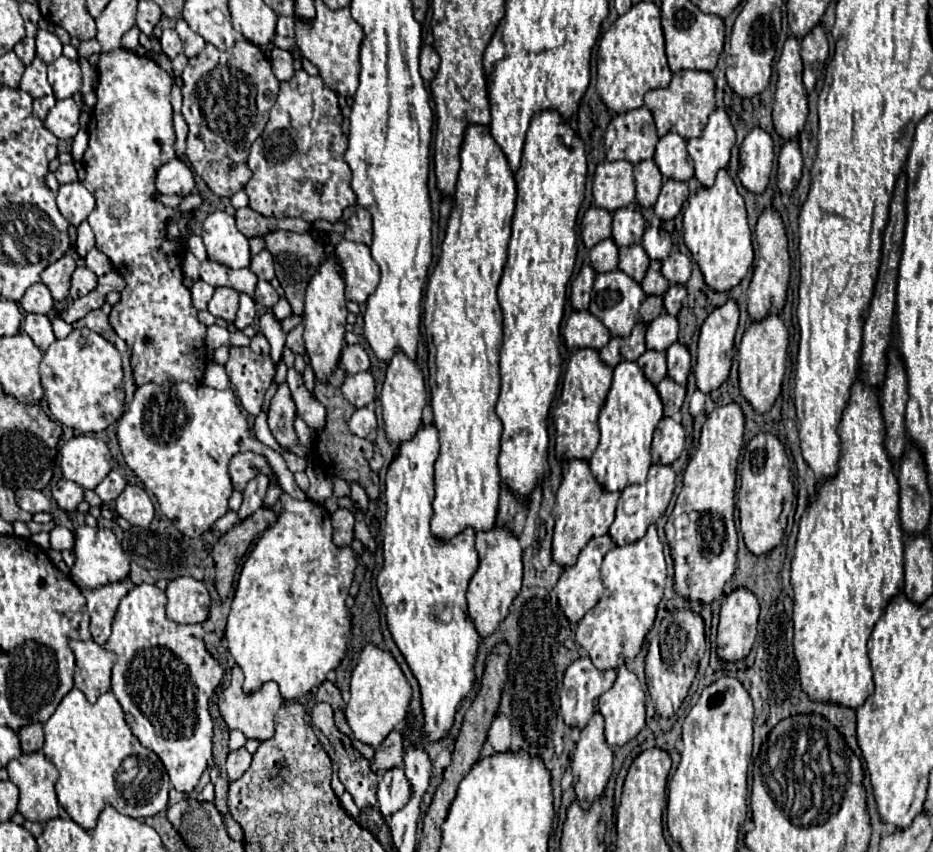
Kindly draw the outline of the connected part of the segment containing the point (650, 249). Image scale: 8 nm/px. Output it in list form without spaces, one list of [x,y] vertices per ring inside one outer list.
[[[648,227],[642,239],[642,247],[646,249],[650,259],[664,261],[670,255],[672,241],[670,241],[670,235],[662,227]]]

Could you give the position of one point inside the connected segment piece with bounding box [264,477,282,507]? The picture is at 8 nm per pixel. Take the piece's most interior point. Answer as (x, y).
(273, 493)

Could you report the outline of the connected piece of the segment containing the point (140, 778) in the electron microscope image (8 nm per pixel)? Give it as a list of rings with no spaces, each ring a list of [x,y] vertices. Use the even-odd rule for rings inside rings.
[[[72,689],[56,707],[54,715],[44,723],[44,757],[50,759],[60,777],[56,783],[56,793],[60,805],[66,809],[66,813],[82,827],[82,829],[92,829],[98,821],[98,815],[104,811],[104,807],[110,803],[116,811],[122,815],[134,817],[134,819],[144,819],[150,815],[156,815],[168,807],[168,773],[158,759],[156,753],[146,749],[132,733],[126,715],[116,701],[114,693],[108,691],[98,697],[98,701],[92,705],[80,689]]]

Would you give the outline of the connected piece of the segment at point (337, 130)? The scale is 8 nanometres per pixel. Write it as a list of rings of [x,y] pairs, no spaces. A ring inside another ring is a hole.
[[[298,69],[294,71],[290,81],[282,81],[278,99],[270,111],[270,119],[260,137],[250,147],[248,167],[254,175],[244,187],[250,197],[250,207],[264,217],[302,217],[308,223],[314,223],[318,219],[336,223],[342,217],[342,211],[356,203],[356,195],[350,187],[352,171],[344,161],[348,139],[342,133],[340,123],[342,117],[338,97],[334,91],[324,87],[324,81],[320,77],[312,77],[304,69]]]

